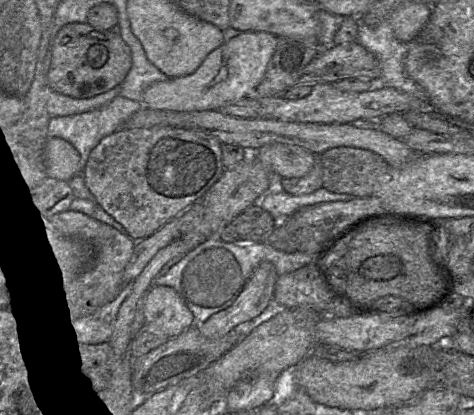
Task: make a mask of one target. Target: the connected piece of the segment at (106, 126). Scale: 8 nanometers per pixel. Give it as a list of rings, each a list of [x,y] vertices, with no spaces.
[[[118,96],[113,101],[89,112],[65,117],[51,117],[47,127],[47,136],[48,138],[61,138],[69,142],[78,151],[84,166],[89,154],[99,142],[122,128],[126,120],[141,109],[141,102]]]

